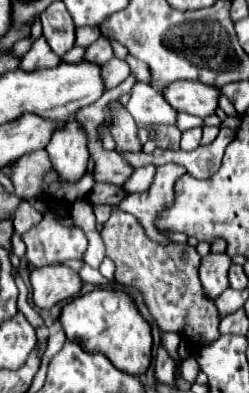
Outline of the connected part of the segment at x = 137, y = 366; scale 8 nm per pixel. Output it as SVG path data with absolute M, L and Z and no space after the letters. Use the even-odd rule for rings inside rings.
M93 290L65 304L59 322L69 340L79 340L79 344L91 348L91 352L103 352L115 368L123 368L123 372L133 376L139 376L149 368L153 346L151 326L139 314L129 294L121 290Z

